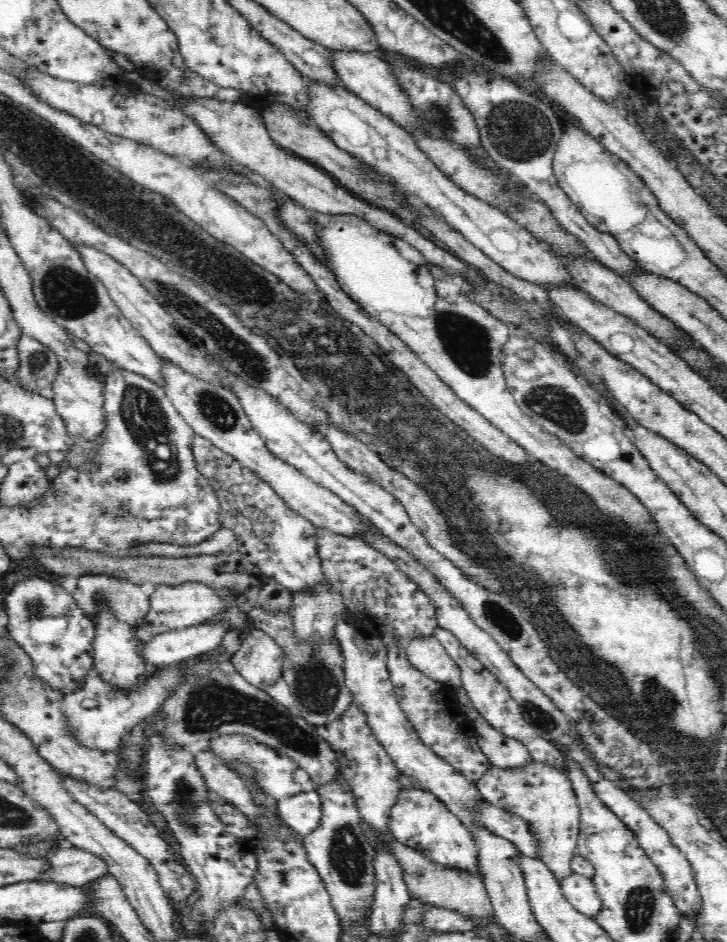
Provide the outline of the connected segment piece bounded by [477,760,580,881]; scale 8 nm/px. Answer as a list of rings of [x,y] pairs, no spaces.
[[[536,760],[524,767],[510,769],[492,765],[477,781],[477,786],[484,801],[528,822],[530,831],[539,840],[542,862],[559,881],[573,871],[570,862],[577,850],[580,807],[568,774],[562,773],[562,767]]]

